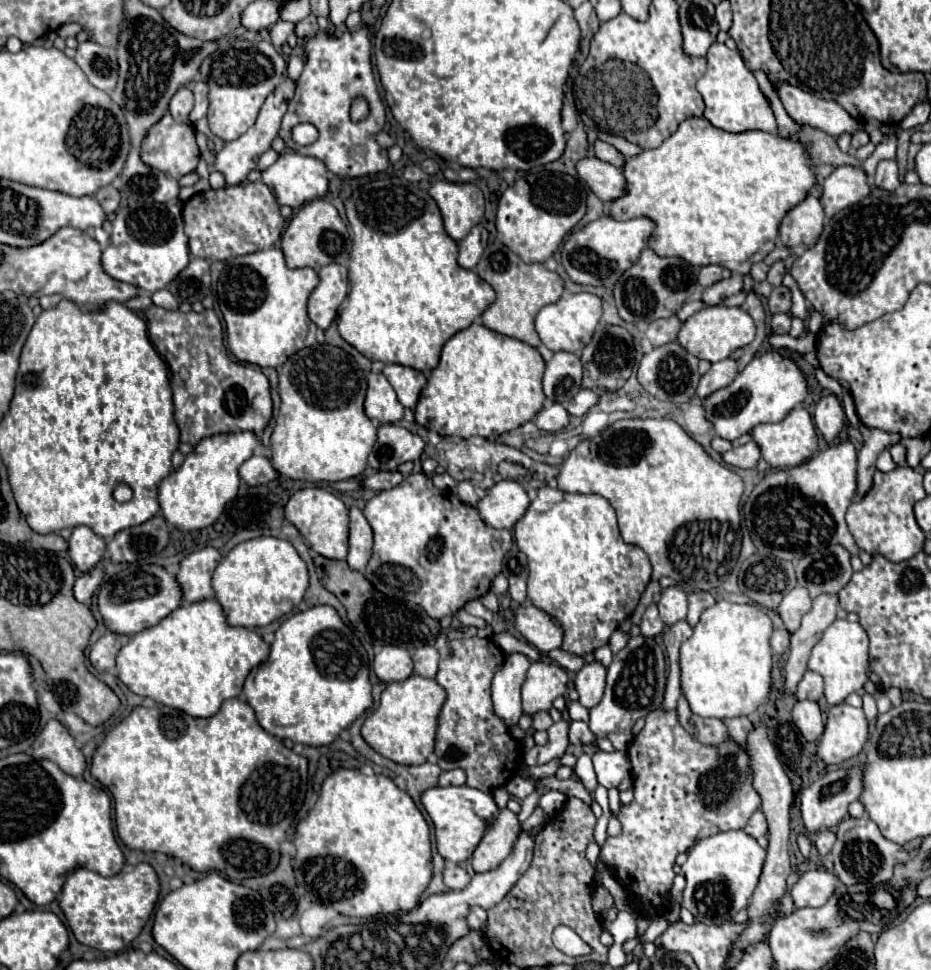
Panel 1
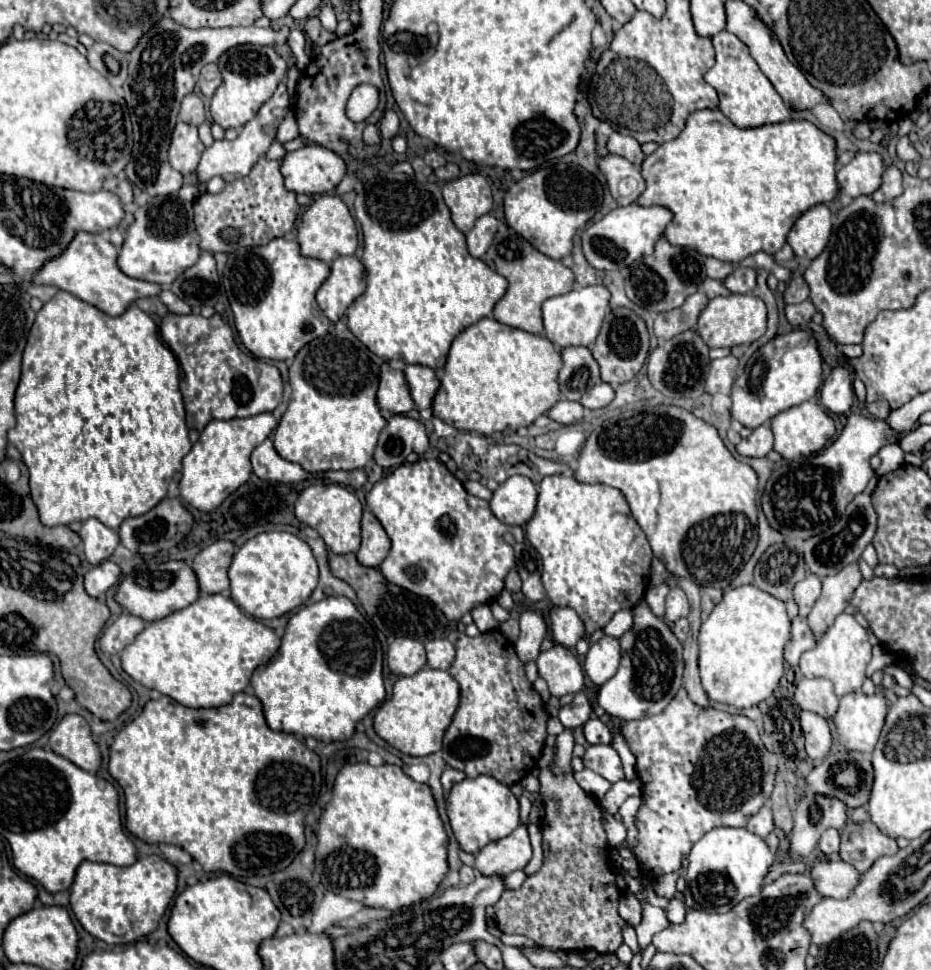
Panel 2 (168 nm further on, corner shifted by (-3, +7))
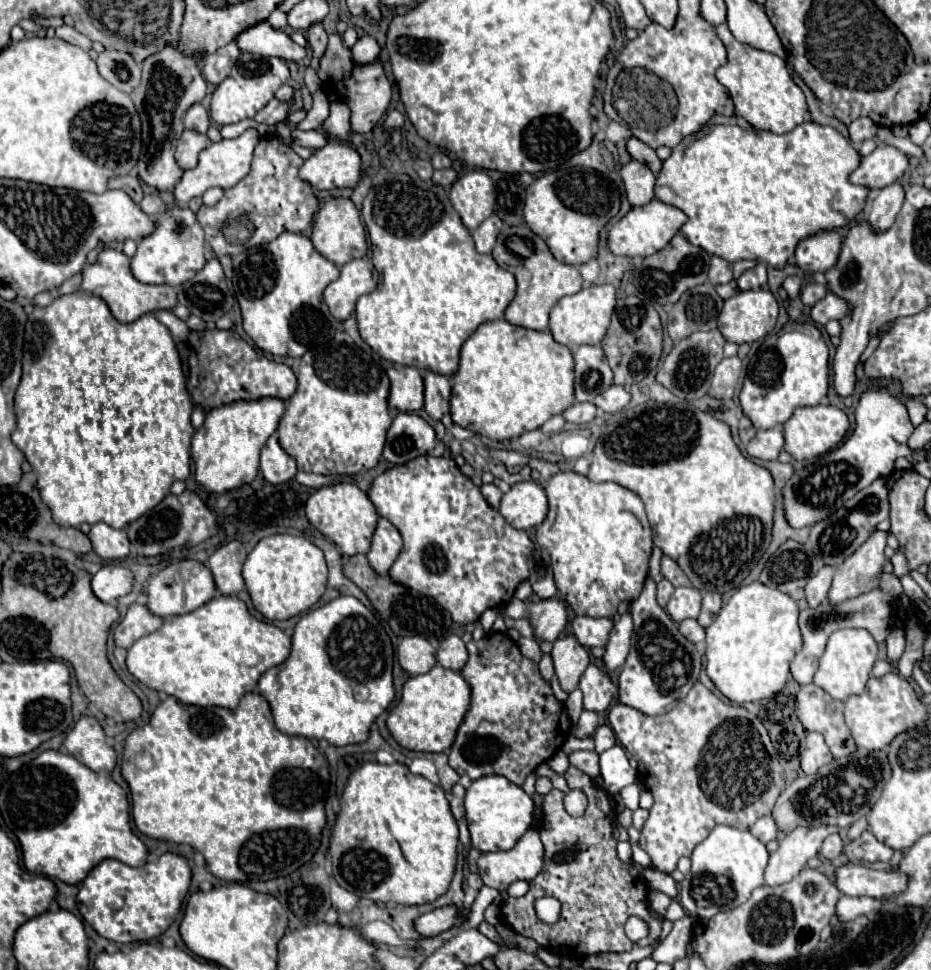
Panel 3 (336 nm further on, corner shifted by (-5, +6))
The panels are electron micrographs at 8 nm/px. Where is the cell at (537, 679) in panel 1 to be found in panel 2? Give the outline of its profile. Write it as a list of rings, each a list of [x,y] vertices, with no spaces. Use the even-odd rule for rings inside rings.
[[[553,645],[553,649],[543,651],[537,657],[537,667],[539,677],[547,681],[549,691],[555,697],[577,693],[585,687],[585,675],[575,653],[563,645]]]

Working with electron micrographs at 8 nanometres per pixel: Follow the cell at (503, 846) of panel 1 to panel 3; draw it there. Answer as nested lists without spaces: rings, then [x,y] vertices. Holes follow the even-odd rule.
[[[527,830],[511,850],[485,852],[477,860],[485,886],[507,890],[515,880],[533,880],[543,868],[543,844],[537,830]]]

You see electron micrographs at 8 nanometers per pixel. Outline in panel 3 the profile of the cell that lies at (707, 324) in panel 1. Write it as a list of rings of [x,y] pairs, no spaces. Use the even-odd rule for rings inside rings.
[[[747,290],[725,300],[717,328],[727,342],[751,344],[775,328],[777,314],[779,306],[769,290]]]

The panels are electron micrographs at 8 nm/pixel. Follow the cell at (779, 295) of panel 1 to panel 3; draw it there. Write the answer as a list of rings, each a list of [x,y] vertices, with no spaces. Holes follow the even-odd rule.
[[[809,282],[801,288],[801,302],[805,306],[813,306],[817,300],[821,300],[825,296],[825,286],[823,284],[817,284],[817,282]]]

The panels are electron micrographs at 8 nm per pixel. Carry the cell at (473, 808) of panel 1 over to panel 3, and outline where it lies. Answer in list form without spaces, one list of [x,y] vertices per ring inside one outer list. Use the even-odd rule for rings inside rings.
[[[483,776],[475,780],[465,794],[465,816],[471,834],[471,846],[479,852],[509,850],[525,834],[533,820],[533,800],[519,786],[503,776]]]

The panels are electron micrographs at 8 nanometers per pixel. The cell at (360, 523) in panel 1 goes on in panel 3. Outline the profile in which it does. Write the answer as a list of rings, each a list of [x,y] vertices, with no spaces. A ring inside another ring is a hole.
[[[379,518],[373,540],[371,540],[371,550],[367,554],[371,568],[379,574],[387,574],[391,564],[397,560],[399,550],[401,550],[399,530],[389,520]]]

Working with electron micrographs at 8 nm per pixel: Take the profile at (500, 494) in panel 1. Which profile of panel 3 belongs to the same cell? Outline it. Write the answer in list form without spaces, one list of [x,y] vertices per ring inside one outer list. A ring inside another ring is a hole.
[[[517,482],[503,494],[499,512],[513,528],[535,528],[547,516],[545,490],[535,482]]]

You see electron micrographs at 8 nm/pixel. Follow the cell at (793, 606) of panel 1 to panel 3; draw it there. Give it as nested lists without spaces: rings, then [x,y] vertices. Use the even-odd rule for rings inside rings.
[[[823,566],[813,578],[809,578],[809,582],[805,586],[805,598],[807,598],[809,608],[817,608],[827,598],[833,574],[835,574],[835,568],[825,568]]]

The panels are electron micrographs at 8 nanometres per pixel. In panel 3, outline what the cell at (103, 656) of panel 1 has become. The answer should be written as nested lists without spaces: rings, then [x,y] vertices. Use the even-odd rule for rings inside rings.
[[[131,604],[125,618],[115,626],[113,638],[117,648],[129,648],[135,640],[157,630],[163,624],[159,616],[153,616],[143,604]]]

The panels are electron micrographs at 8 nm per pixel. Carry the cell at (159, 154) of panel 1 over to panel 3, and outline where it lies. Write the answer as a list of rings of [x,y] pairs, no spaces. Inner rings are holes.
[[[185,130],[181,140],[177,142],[177,152],[175,152],[175,160],[183,170],[191,170],[197,166],[199,162],[199,152],[205,150],[211,144],[211,140],[205,134],[193,132],[193,130]]]

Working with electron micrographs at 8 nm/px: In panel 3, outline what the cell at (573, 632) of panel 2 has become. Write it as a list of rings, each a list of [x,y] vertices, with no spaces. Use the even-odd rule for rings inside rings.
[[[575,616],[571,622],[571,634],[579,640],[579,644],[583,644],[587,648],[603,646],[611,628],[613,628],[613,622],[609,618]]]

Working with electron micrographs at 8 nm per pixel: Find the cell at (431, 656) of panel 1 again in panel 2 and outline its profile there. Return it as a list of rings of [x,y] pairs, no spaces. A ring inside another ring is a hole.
[[[433,639],[425,643],[425,651],[427,651],[427,665],[433,669],[447,671],[455,659],[455,647],[447,639]]]

